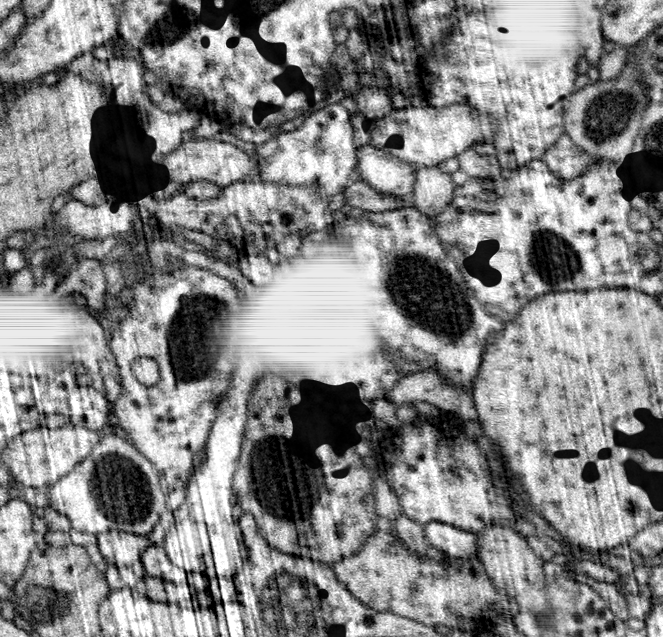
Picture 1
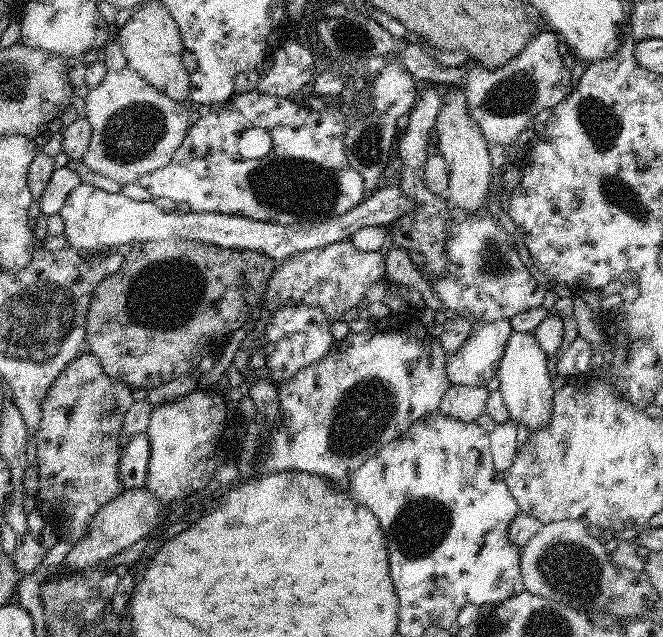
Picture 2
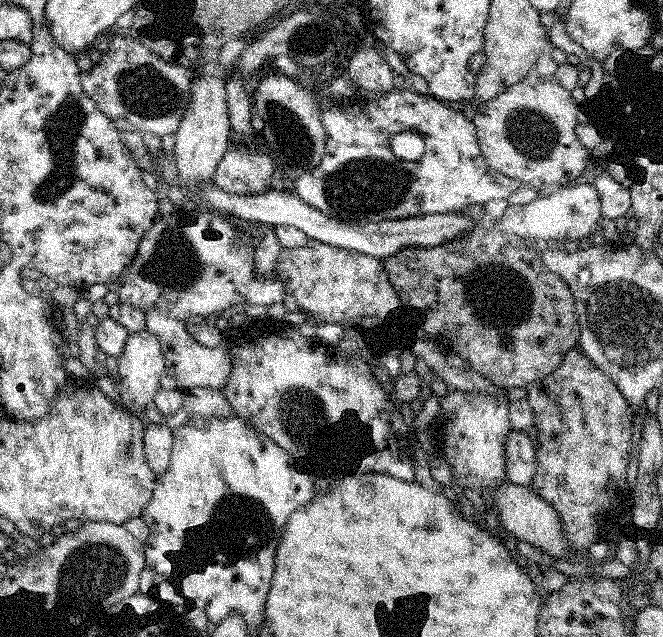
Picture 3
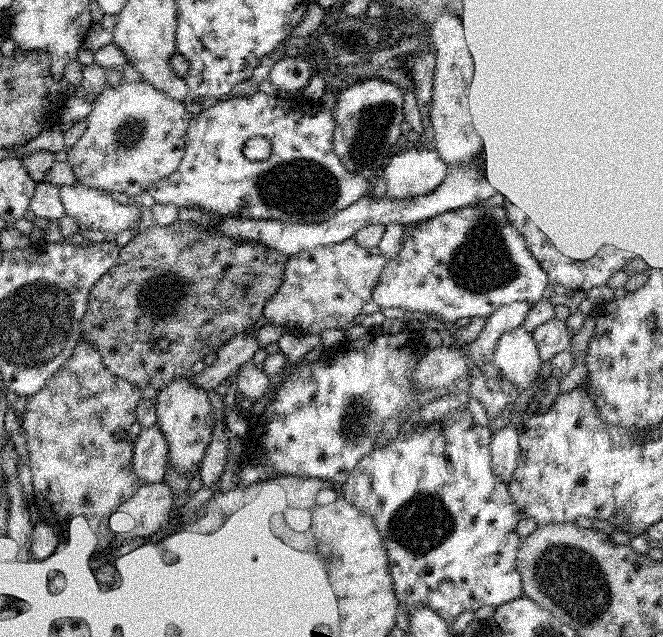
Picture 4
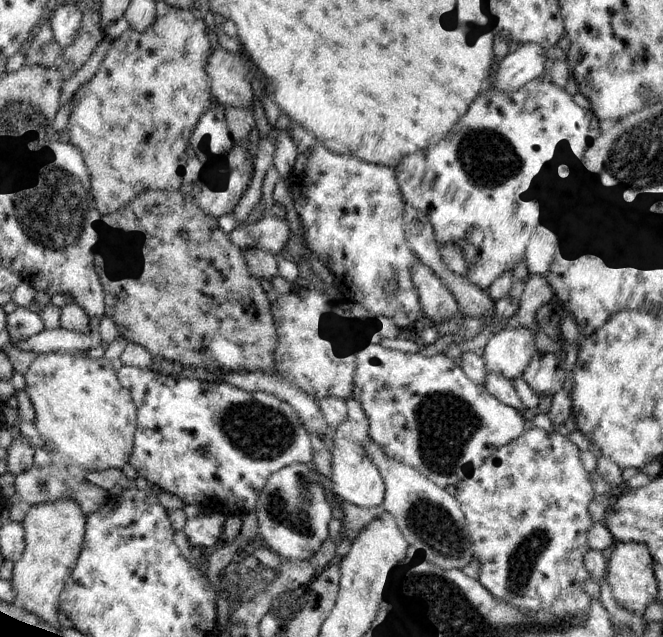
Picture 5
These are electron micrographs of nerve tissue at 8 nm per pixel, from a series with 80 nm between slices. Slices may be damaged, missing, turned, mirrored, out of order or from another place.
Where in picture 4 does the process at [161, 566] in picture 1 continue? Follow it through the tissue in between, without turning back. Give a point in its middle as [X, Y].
[47, 203]

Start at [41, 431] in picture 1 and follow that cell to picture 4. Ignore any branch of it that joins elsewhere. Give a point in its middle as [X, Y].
[146, 30]

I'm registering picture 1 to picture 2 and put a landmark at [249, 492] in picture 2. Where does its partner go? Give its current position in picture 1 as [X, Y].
[493, 423]

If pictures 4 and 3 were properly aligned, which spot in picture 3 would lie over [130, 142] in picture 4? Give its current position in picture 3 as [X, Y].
[532, 142]

